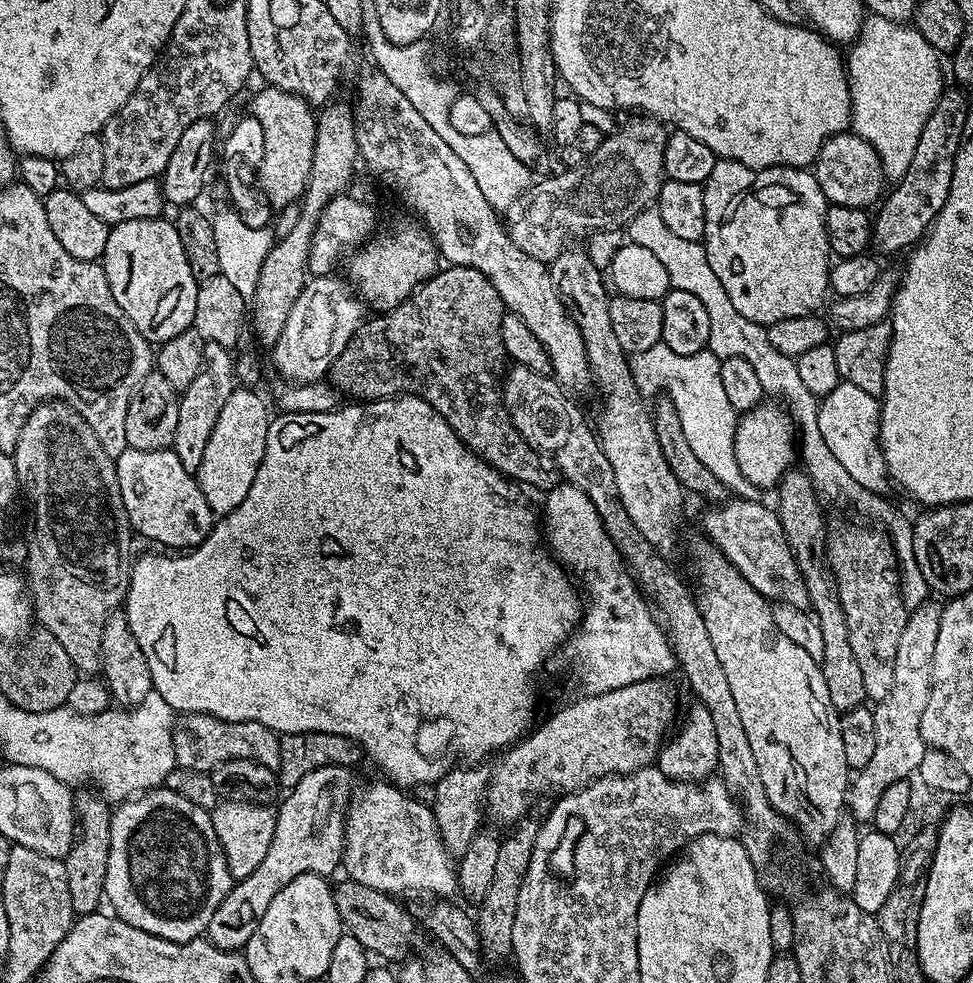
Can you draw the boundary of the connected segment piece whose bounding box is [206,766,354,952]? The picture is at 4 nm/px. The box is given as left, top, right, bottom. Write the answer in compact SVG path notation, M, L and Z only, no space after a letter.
M338 766L314 770L314 774L306 774L306 778L302 778L302 782L279 801L270 850L266 850L266 858L262 858L258 870L244 880L235 881L218 910L214 910L214 918L210 918L206 933L210 943L227 952L240 952L246 942L250 942L250 934L258 930L262 914L266 914L270 902L274 902L274 894L278 894L282 886L290 886L294 878L307 872L328 878L335 868L341 867L344 817L354 795L352 775L349 769Z

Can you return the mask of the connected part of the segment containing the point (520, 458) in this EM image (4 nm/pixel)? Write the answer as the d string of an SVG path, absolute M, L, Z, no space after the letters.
M444 266L424 281L412 295L389 312L373 315L346 342L346 350L332 363L327 379L337 393L344 392L356 402L383 400L389 396L421 396L462 438L472 452L477 452L493 468L521 485L547 490L561 483L560 471L518 434L504 404L502 373L506 353L502 342L502 318L506 309L498 290L486 274L470 266Z

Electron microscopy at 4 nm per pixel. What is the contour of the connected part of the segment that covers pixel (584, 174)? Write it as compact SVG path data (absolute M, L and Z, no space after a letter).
M647 114L633 116L636 116L633 120L628 120L625 124L623 121L616 131L607 133L598 150L594 150L579 167L569 167L572 168L569 172L560 172L557 176L542 181L541 184L533 183L530 190L515 201L508 220L506 216L506 227L508 236L514 242L514 246L518 246L518 250L526 250L530 258L538 258L543 264L550 265L573 243L571 240L611 228L627 229L635 216L655 205L656 196L666 179L664 151L668 132L665 125L654 116Z

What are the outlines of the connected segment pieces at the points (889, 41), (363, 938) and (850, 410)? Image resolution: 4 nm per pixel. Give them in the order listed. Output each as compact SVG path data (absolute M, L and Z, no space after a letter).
M865 15L860 34L851 45L846 56L846 96L850 101L850 128L861 136L880 155L880 164L885 177L895 182L910 170L910 161L914 158L914 149L918 147L918 138L938 102L946 81L940 73L941 53L937 52L915 27L881 16Z
M344 878L339 885L335 885L334 891L336 893L336 905L338 906L338 914L340 915L340 922L343 931L347 935L358 938L358 942L362 942L362 946L369 954L376 952L380 956L385 956L388 960L403 961L409 955L408 947L412 944L412 935L415 934L416 928L418 932L418 924L414 919L411 911L407 907L403 908L400 905L401 901L395 896L390 896L386 892L379 892L370 886L362 886L358 882Z
M842 382L834 386L834 390L820 400L818 430L822 430L826 447L838 462L842 462L842 467L858 486L868 492L887 493L890 477L884 464L884 452L880 449L880 400L877 397L866 394L866 390L853 384Z

